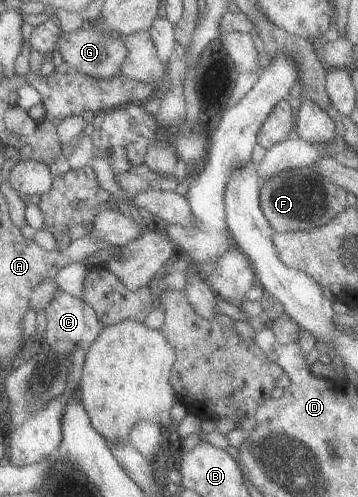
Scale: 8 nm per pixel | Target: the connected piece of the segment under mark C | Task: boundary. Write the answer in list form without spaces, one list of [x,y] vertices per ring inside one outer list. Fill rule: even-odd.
[[[62,290],[56,293],[43,313],[47,327],[41,337],[55,352],[73,353],[79,346],[87,350],[101,331],[95,311],[81,298]]]

